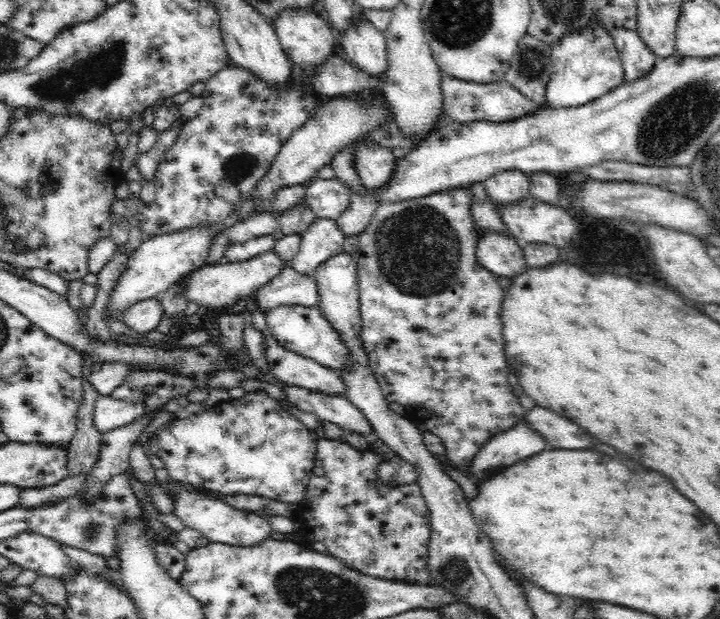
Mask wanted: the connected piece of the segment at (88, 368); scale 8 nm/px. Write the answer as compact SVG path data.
M81 352L82 357L82 402L76 410L76 434L68 445L66 478L88 474L98 460L100 431L92 425L92 410L100 394L94 390L90 376L95 360L90 352Z

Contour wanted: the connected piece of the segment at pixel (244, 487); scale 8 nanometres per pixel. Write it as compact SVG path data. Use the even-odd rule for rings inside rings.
M257 390L250 393L246 392L245 395L240 398L230 398L227 401L221 401L211 409L202 412L199 415L190 415L189 418L178 419L177 421L174 421L174 424L171 427L160 427L157 430L156 435L150 440L150 450L148 453L157 463L163 465L166 470L168 470L172 481L178 481L184 483L184 485L194 485L205 489L206 491L210 490L222 495L238 494L258 496L260 498L268 498L272 501L284 502L298 506L304 501L310 477L313 476L319 439L320 438L316 432L310 430L306 425L290 415L290 413L282 408L282 405L280 405L276 399L272 399L272 397L266 395L262 390Z

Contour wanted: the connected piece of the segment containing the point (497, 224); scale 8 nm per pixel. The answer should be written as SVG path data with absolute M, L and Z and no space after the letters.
M472 182L468 186L470 191L470 216L475 222L475 226L480 231L499 232L509 236L506 225L502 224L502 219L496 213L496 206L486 192L482 182Z

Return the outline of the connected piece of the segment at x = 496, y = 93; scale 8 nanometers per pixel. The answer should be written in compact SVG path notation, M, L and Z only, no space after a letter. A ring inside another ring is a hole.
M442 74L440 76L440 90L443 96L444 113L451 121L458 123L475 121L509 122L541 110L538 105L534 105L534 102L526 100L522 93L514 89L505 79L492 84L478 84Z

